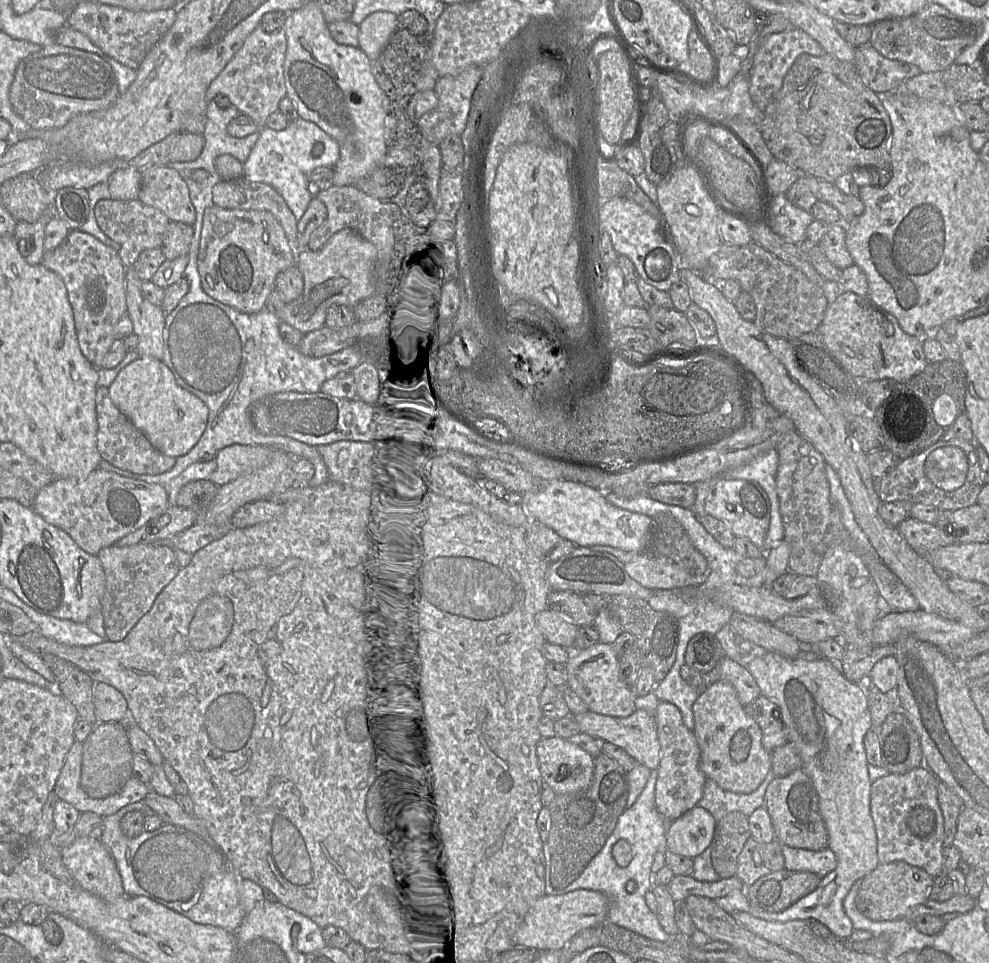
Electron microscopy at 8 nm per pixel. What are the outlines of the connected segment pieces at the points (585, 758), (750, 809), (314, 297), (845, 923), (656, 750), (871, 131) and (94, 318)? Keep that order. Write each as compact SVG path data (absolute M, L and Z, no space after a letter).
M558 736L543 737L536 745L543 782L556 794L583 790L593 778L594 757Z
M770 769L759 787L749 794L724 790L708 778L697 805L710 812L716 822L733 811L741 812L749 817L757 808L764 806L766 788L774 778Z
M352 228L336 232L317 251L302 249L298 254L297 265L303 274L304 290L299 298L286 303L280 320L306 334L325 326L327 311L332 305L353 308L360 301L371 297L375 294L376 259L375 245Z
M752 647L747 669L755 678L761 694L780 708L780 715L786 730L786 740L792 743L801 757L801 769L812 782L818 796L818 808L828 832L828 848L836 856L837 865L821 878L818 887L799 899L787 909L770 913L753 908L747 899L745 889L735 890L724 897L715 899L715 903L726 913L735 911L748 912L751 915L777 922L813 918L826 926L832 934L840 939L849 939L853 925L843 908L843 900L853 884L874 870L878 864L877 837L875 826L870 814L871 780L868 775L863 739L871 729L871 716L867 699L859 682L847 679L838 667L838 663L819 653L818 658L786 658L779 654L766 651L762 647Z
M642 709L635 710L627 717L601 715L592 711L576 714L580 732L613 743L625 750L636 762L650 770L657 769L660 762L660 744L657 735L655 714Z
M801 54L796 58L783 79L780 91L763 112L760 131L775 159L796 168L801 174L830 183L854 168L891 169L892 124L879 95L864 83L853 64L837 60L829 54Z
M72 230L60 246L45 252L41 264L63 280L81 352L97 369L116 340L114 328L127 314L126 273L119 252L91 234Z

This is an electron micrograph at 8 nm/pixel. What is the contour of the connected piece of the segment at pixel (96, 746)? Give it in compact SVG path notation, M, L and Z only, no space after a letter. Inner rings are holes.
M119 722L96 724L82 742L82 768L80 784L85 793L94 799L103 799L118 793L132 776L132 759L127 726Z

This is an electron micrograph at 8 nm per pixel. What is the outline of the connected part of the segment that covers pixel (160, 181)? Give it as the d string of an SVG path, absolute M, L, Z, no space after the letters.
M168 165L153 166L142 171L138 200L165 214L170 221L193 225L196 209L190 199L188 185L179 171Z

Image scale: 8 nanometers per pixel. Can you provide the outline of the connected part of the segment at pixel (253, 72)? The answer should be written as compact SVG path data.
M260 25L257 26L221 73L210 83L206 100L209 102L216 95L223 94L241 114L252 118L261 127L266 125L269 115L279 110L281 99L287 96L284 77L286 51L284 27L267 33Z

